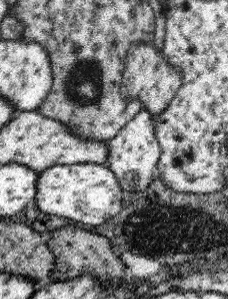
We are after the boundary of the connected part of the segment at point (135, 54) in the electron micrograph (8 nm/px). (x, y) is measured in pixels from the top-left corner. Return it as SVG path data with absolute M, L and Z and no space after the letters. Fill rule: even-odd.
M147 44L131 46L122 76L121 98L139 99L141 108L151 113L153 118L166 110L182 86L181 71L169 66L162 54L159 54L154 46Z

